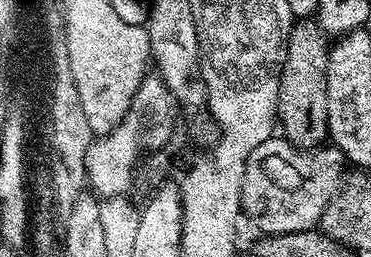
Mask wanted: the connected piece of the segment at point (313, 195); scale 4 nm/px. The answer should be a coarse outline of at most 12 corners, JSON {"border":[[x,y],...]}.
{"border":[[331,145],[246,157],[241,212],[264,235],[319,228],[345,178]]}

